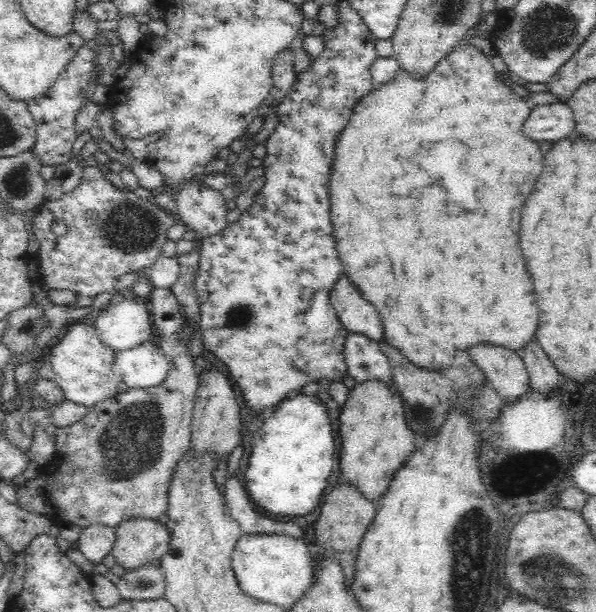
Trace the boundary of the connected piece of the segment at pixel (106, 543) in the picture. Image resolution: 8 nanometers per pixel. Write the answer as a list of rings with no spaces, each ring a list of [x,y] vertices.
[[[91,523],[81,528],[78,539],[78,550],[94,565],[98,565],[108,554],[116,542],[116,528],[104,523]]]

